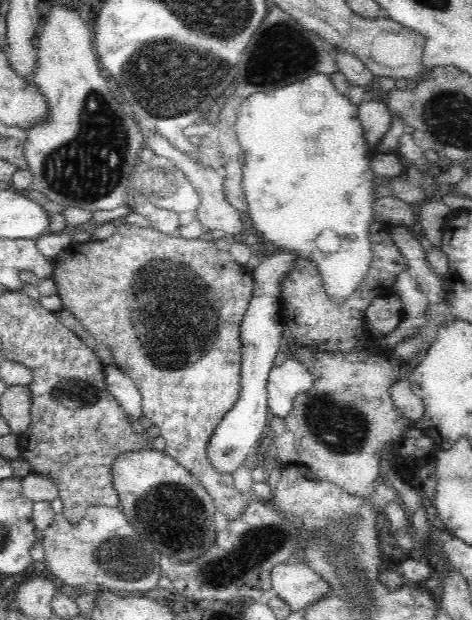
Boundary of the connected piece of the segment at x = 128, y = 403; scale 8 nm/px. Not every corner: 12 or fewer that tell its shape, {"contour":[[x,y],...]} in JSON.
{"contour":[[115,363],[105,365],[105,384],[131,421],[142,415],[141,392]]}

